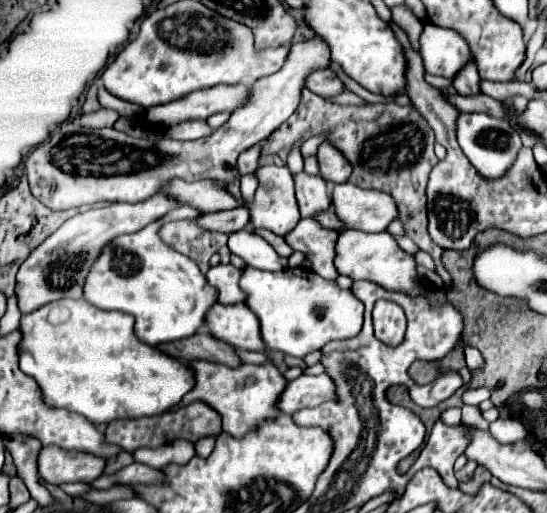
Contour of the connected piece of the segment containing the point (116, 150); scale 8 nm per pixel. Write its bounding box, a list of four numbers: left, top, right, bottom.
[26,36,330,210]

